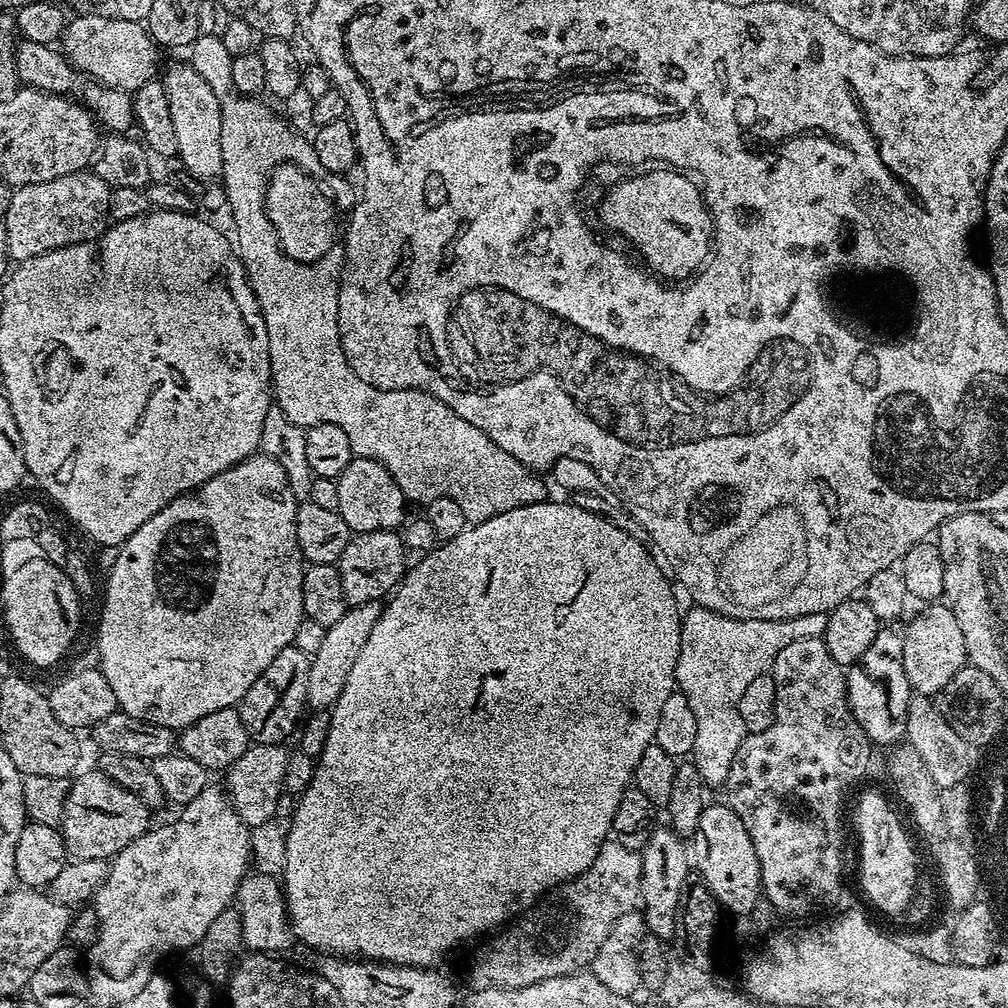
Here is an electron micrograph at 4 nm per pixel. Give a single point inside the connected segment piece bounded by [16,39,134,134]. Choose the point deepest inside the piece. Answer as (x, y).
(42, 66)

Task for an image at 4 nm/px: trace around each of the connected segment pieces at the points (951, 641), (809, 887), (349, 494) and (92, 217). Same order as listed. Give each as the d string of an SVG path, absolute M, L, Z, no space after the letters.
M932 602L924 608L908 624L908 629L903 629L904 645L902 646L902 662L906 666L906 678L909 689L913 693L929 698L935 697L937 692L958 674L958 670L965 667L968 659L966 650L966 638L962 638L962 626L958 626L958 618L954 618L952 609L944 602Z
M802 638L799 642L790 642L790 646L786 646L782 654L778 654L770 675L774 678L776 687L776 717L770 726L766 726L766 730L749 732L742 746L738 746L738 754L734 754L734 762L728 775L726 803L734 810L734 814L738 814L738 818L742 818L742 826L746 826L750 842L754 842L754 854L758 854L760 867L762 896L773 904L781 917L808 916L811 912L820 912L823 908L830 907L840 896L840 851L844 848L844 824L840 821L840 811L844 808L844 795L867 774L874 745L862 730L862 726L858 726L848 705L848 677L845 669L838 662L834 662L834 657L830 655L830 650L826 650L823 639Z
M353 455L351 462L335 479L338 486L338 506L336 511L346 518L346 526L355 534L370 530L396 530L404 520L406 501L398 482L382 466L382 462L371 460L365 456Z
M92 170L66 174L62 178L50 178L50 182L34 182L15 189L10 198L10 210L6 210L2 218L12 260L29 260L55 248L96 239L109 227L112 194L113 189Z

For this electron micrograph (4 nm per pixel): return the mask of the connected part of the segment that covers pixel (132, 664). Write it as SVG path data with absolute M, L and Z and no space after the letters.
M263 454L247 456L246 459L222 470L214 478L210 478L202 487L174 498L150 522L142 522L130 538L119 545L118 560L114 568L106 575L108 589L104 592L104 609L100 612L100 637L96 644L100 647L100 673L110 682L110 690L114 690L116 707L121 712L130 714L130 718L138 718L142 722L154 722L158 726L166 726L179 730L198 722L198 718L206 718L206 714L216 714L235 709L240 700L258 682L258 674L274 662L278 650L289 647L292 640L300 632L300 623L306 617L302 606L302 578L306 561L300 553L296 537L296 506L298 498L292 493L290 482L286 478L286 470L278 466L274 458Z

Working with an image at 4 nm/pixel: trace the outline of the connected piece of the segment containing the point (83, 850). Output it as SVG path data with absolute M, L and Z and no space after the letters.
M102 771L83 772L71 781L68 789L62 821L64 846L77 860L111 861L122 849L130 846L134 838L148 831L150 809L142 798L116 784Z

